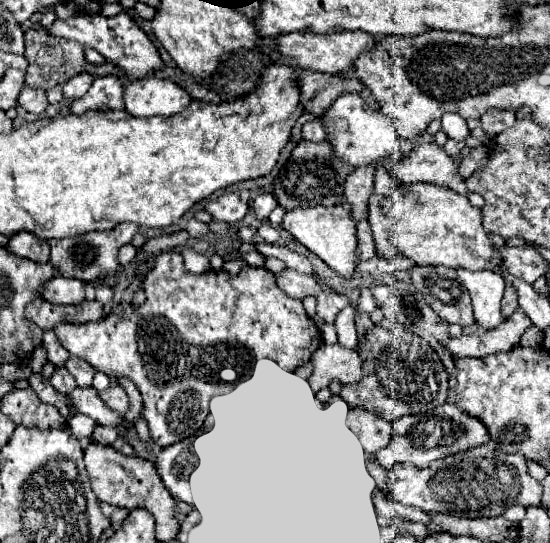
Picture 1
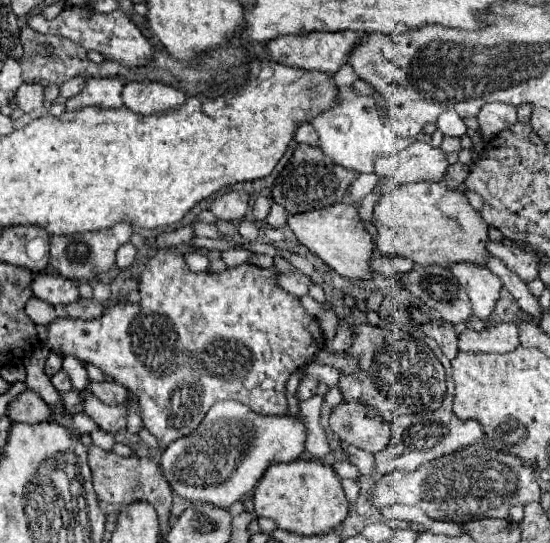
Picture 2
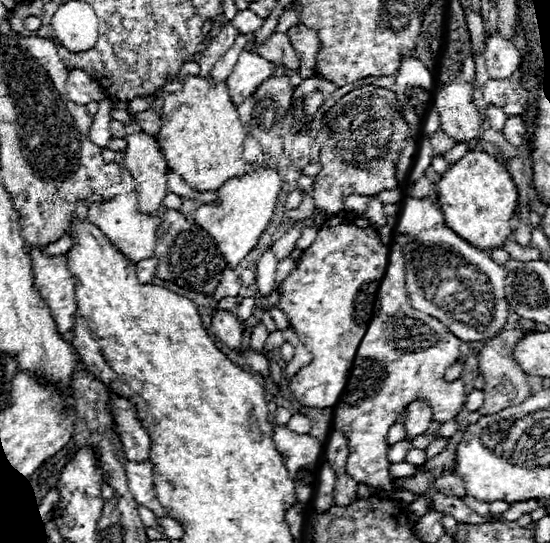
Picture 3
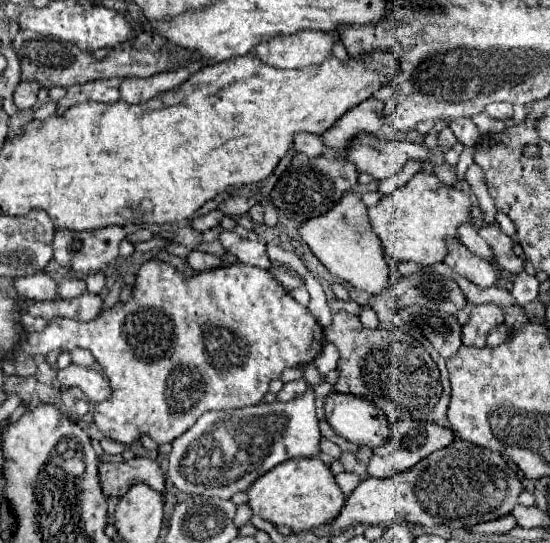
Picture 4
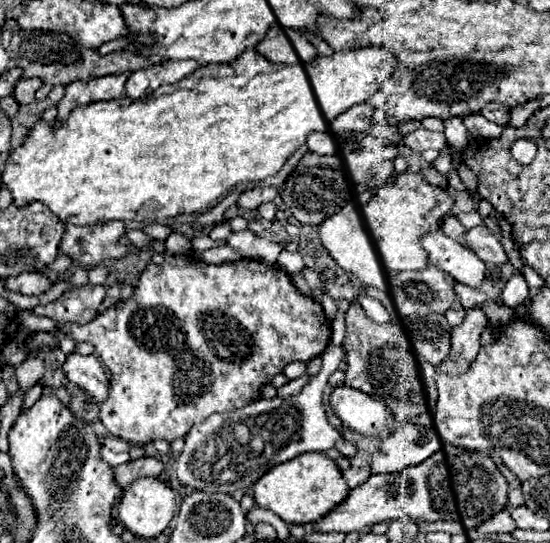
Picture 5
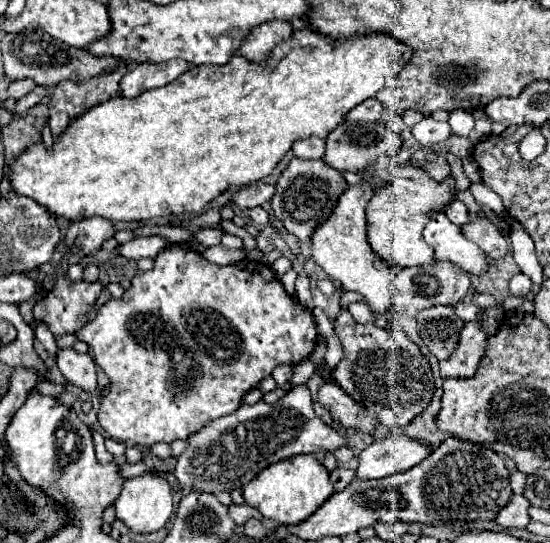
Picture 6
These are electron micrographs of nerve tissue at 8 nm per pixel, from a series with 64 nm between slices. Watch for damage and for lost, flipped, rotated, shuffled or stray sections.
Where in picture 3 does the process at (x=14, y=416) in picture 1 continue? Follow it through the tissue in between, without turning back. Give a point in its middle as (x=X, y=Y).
(x=450, y=483)

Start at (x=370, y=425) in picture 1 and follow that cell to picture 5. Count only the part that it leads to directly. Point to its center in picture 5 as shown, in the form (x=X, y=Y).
(x=366, y=416)

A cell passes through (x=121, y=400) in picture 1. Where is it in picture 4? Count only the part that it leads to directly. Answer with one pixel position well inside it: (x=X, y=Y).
(x=97, y=389)

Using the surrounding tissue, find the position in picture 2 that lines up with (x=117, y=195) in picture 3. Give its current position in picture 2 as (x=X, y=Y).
(x=384, y=128)

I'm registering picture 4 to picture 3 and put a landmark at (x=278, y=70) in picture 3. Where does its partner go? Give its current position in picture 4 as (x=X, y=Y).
(x=475, y=309)

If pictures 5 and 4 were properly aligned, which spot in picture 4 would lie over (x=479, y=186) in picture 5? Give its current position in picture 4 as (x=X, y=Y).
(x=487, y=183)

